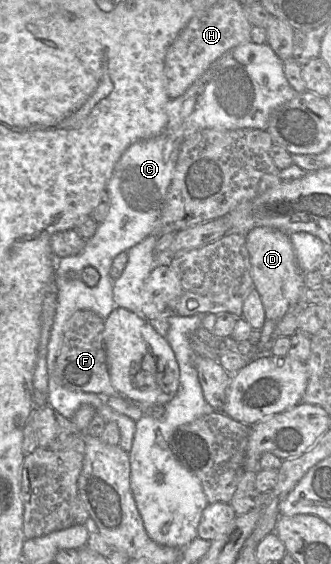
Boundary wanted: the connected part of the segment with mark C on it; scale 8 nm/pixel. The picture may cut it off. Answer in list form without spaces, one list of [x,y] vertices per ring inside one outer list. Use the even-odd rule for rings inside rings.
[[[249,41],[225,52],[209,66],[183,95],[168,100],[166,104],[168,122],[164,131],[159,136],[132,143],[115,164],[107,183],[110,209],[105,220],[98,224],[94,236],[86,240],[85,246],[79,254],[56,259],[55,288],[57,292],[57,308],[51,328],[48,352],[49,361],[47,361],[48,378],[50,376],[50,366],[55,367],[56,358],[64,337],[65,325],[75,312],[90,310],[106,320],[115,308],[122,308],[117,307],[113,301],[113,284],[115,280],[110,276],[112,262],[119,253],[127,252],[130,248],[151,235],[161,214],[179,150],[184,140],[196,131],[205,128],[267,130],[272,112],[292,99],[296,93],[286,79],[283,61],[276,55],[273,49],[267,43],[256,44]],[[86,267],[93,267],[99,273],[99,282],[94,287],[89,287],[82,281],[82,271]],[[69,272],[77,273],[77,279],[71,279],[68,275]]]

